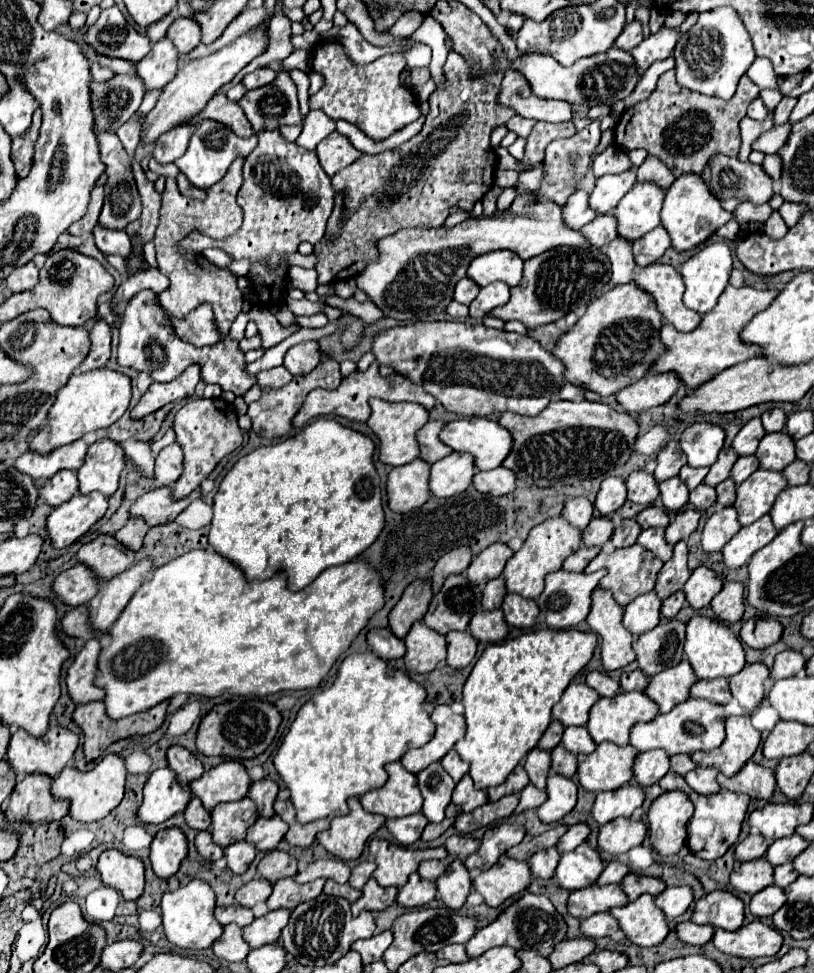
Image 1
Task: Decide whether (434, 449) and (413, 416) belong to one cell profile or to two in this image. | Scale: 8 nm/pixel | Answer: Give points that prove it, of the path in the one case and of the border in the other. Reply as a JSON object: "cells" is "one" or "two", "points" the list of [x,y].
{"cells":"two","points":[[419,457],[420,443],[418,442],[417,435],[418,432],[429,422],[429,420]]}

